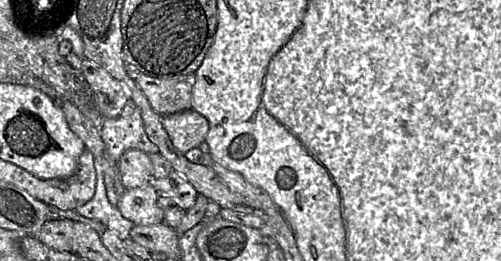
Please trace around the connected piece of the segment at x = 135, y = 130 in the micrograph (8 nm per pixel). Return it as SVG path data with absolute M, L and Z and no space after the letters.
M137 108L128 117L103 119L99 132L109 156L117 162L129 149L138 149L147 154L159 152L159 148L148 138Z

